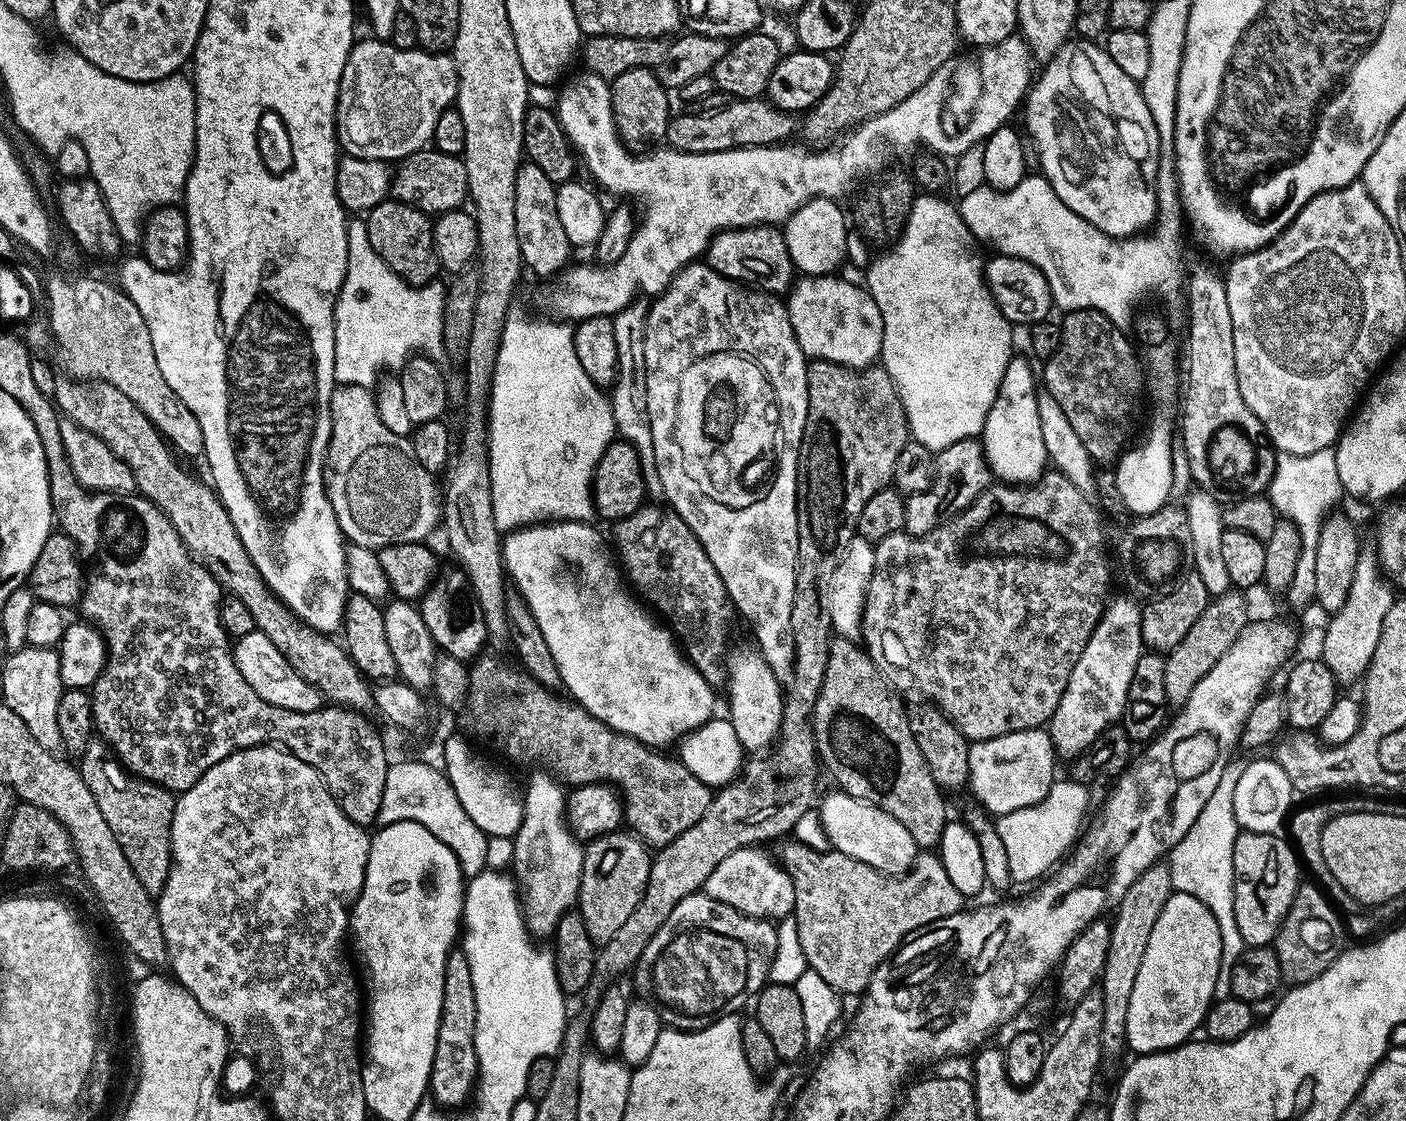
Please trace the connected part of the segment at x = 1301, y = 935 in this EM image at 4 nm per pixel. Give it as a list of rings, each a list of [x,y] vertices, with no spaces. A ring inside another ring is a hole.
[[[1301,882],[1296,887],[1294,902],[1278,930],[1274,947],[1285,985],[1305,984],[1326,970],[1345,951],[1346,924],[1341,913],[1315,883]]]

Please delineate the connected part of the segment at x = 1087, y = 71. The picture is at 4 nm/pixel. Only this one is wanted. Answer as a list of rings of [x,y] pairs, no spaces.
[[[1079,38],[1069,39],[1059,50],[1053,54],[1051,60],[1043,65],[1044,73],[1035,77],[1034,83],[1027,91],[1026,99],[1022,104],[1024,120],[1028,123],[1028,132],[1032,135],[1031,143],[1035,145],[1040,156],[1040,166],[1043,179],[1047,180],[1054,194],[1074,214],[1081,216],[1086,222],[1090,222],[1098,230],[1113,238],[1132,238],[1144,227],[1156,219],[1156,175],[1158,174],[1158,158],[1160,147],[1158,146],[1158,130],[1154,130],[1154,118],[1150,118],[1150,106],[1146,106],[1146,98],[1142,94],[1140,84],[1128,76],[1114,60],[1104,46],[1091,40]]]

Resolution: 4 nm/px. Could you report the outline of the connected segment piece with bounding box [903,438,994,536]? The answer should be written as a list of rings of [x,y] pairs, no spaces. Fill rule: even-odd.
[[[956,438],[953,444],[935,453],[936,467],[933,480],[926,490],[905,499],[906,518],[903,531],[910,536],[925,536],[934,531],[939,524],[945,524],[962,510],[973,504],[981,492],[993,483],[991,468],[984,459],[984,445],[976,438]]]

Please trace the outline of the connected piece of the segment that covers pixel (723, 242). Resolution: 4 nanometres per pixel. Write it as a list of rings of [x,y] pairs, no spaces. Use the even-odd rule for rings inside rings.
[[[771,224],[725,228],[724,231],[715,233],[708,243],[706,262],[727,280],[734,280],[738,284],[769,294],[787,293],[794,284],[794,267],[786,246],[786,238],[779,227]]]

